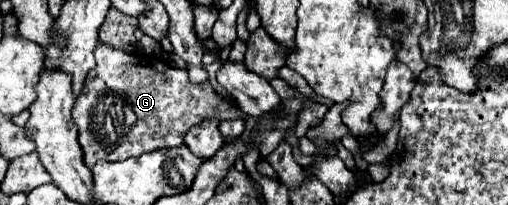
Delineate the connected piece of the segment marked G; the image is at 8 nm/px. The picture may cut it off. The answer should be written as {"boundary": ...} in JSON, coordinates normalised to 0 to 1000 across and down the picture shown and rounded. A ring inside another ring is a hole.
{"boundary":[[[195,210],[187,239],[187,337],[171,356],[163,434],[144,522],[144,580],[156,620],[156,698],[163,717],[167,805],[179,824],[195,776],[242,785],[309,727],[360,707],[360,668],[376,620],[404,580],[486,580],[463,512],[459,473],[443,473],[407,415],[376,415],[368,337],[329,317],[313,278],[250,259]]]}

